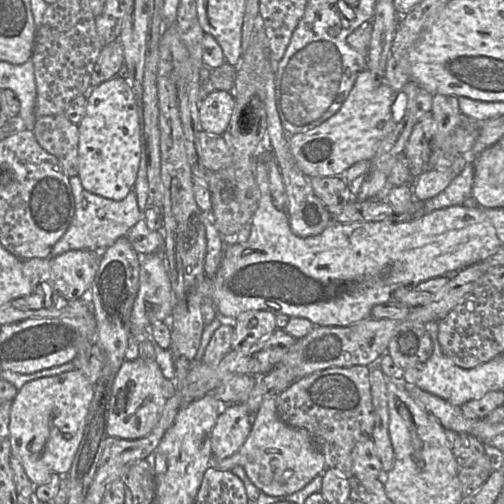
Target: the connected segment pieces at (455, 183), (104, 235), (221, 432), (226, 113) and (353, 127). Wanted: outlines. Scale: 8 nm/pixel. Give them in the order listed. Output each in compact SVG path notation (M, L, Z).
M473 161L468 162L464 170L454 176L450 184L436 196L413 203L417 210L424 210L430 213L434 210L446 208L453 205L462 204L464 200L472 198L472 187L474 182L474 165Z
M77 176L69 177L69 182L74 197L75 211L67 231L53 246L51 257L70 250L102 252L120 237L127 236L128 231L143 220L143 211L138 206L134 191L131 191L124 199L115 201L85 190Z
M243 403L223 407L211 434L213 458L234 455L245 443L252 429L252 414Z
M218 90L211 92L199 103L199 124L204 132L223 135L228 126L235 106L231 92Z
M369 69L359 72L339 111L321 125L288 135L297 167L308 177L339 177L353 164L372 159L382 141L396 127L393 105L399 92L377 79Z

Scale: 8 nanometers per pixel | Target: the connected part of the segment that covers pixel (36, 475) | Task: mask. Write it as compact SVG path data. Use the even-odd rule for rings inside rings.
M74 369L58 375L27 382L12 400L9 432L11 453L18 458L28 478L37 487L61 479L71 468L74 456L82 440L94 387L86 376Z

